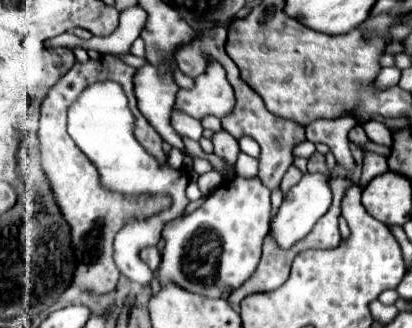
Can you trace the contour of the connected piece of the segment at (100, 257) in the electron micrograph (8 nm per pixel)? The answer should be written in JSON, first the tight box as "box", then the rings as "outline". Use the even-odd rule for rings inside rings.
{"box":[39,54,171,296],"outline":[[[103,54],[97,60],[87,62],[75,62],[73,68],[49,90],[41,104],[41,122],[39,122],[39,140],[41,140],[41,162],[43,170],[47,174],[47,180],[55,192],[55,200],[71,226],[71,240],[77,256],[77,272],[73,276],[73,286],[85,286],[89,292],[101,296],[115,288],[119,280],[119,270],[113,262],[113,238],[117,234],[117,214],[119,214],[119,230],[125,226],[131,218],[149,218],[159,214],[161,210],[169,208],[171,198],[165,194],[155,196],[125,196],[113,190],[107,190],[101,180],[97,168],[91,164],[91,160],[75,146],[71,136],[67,134],[67,108],[71,102],[93,82],[101,80],[117,80],[129,98],[129,108],[135,116],[135,136],[141,138],[141,146],[155,156],[159,164],[165,164],[167,154],[161,150],[161,136],[151,128],[151,124],[145,120],[145,116],[137,108],[137,100],[133,94],[133,76],[135,68],[127,66],[119,56]]]}

